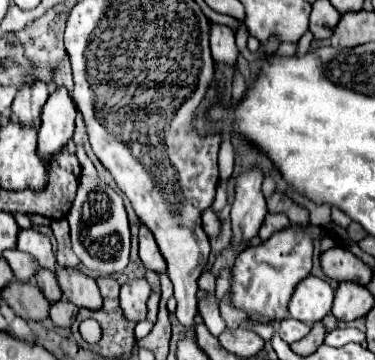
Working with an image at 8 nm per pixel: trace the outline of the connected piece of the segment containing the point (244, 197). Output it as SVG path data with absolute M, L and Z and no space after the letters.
M252 169L244 171L236 179L236 199L232 203L232 239L230 243L236 247L240 241L252 241L258 235L262 219L266 217L266 199L260 191L262 187L262 171Z

